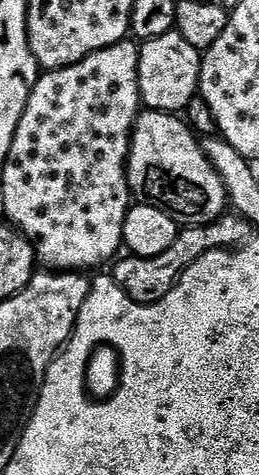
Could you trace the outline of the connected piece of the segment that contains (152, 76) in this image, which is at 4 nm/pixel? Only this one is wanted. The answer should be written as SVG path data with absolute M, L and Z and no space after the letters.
M178 31L161 34L161 38L142 41L139 49L139 99L150 111L182 113L182 108L191 104L191 99L196 99L201 78L203 57L201 52L191 46Z

